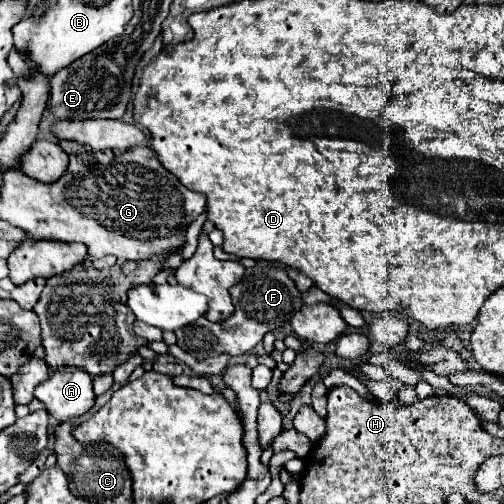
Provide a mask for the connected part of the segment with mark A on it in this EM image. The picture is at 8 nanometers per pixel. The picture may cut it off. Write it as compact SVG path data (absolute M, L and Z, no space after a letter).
M80 369L52 371L48 381L36 387L34 397L44 403L44 407L56 417L58 423L72 421L74 417L86 413L96 399L92 377Z

